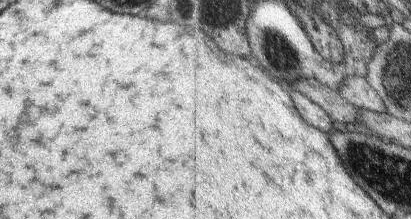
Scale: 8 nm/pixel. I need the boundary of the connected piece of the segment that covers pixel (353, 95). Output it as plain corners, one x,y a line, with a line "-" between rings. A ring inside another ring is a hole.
350,76
344,79
341,85
341,95
350,101
356,108
372,112
387,112
385,101
380,93
369,83
366,76

